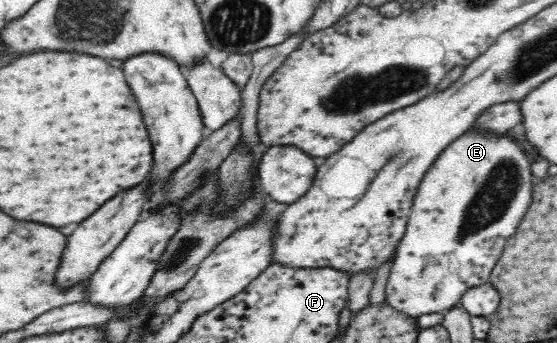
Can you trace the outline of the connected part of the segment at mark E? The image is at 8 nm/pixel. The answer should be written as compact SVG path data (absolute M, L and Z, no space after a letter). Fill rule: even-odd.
M471 127L465 134L457 138L457 140L453 140L453 142L437 156L437 160L431 164L431 168L425 173L423 180L420 180L420 185L418 186L412 203L412 211L409 215L409 222L407 223L405 234L400 240L394 261L390 268L389 278L386 283L386 301L393 308L413 318L418 318L422 314L443 312L443 310L447 310L447 308L451 308L451 306L455 306L459 303L462 295L464 295L467 290L489 283L490 274L497 264L497 261L502 257L505 245L509 238L516 233L521 220L523 220L525 208L531 206L531 200L533 200L531 194L534 185L532 177L531 157L523 150L523 146L519 143L519 139L509 135L507 132L497 134L484 130L484 128Z

